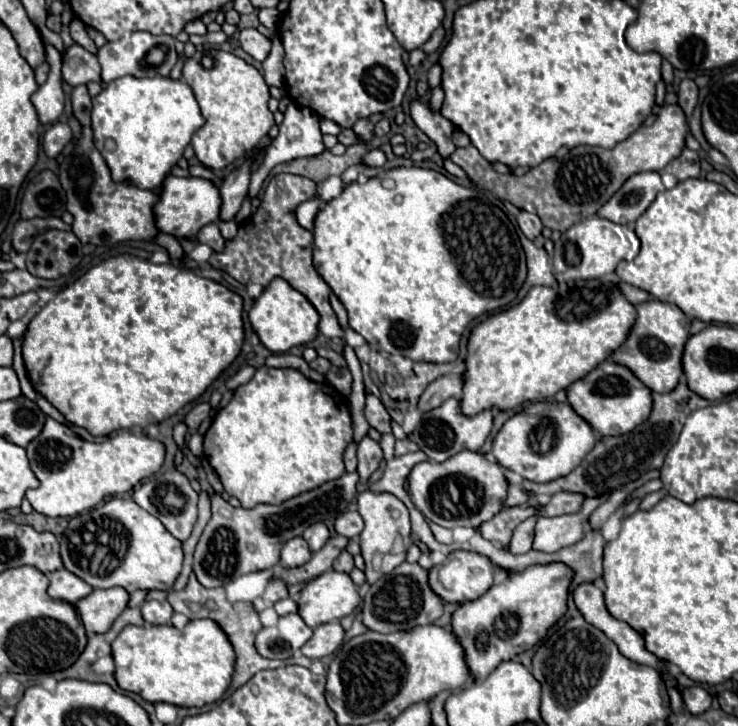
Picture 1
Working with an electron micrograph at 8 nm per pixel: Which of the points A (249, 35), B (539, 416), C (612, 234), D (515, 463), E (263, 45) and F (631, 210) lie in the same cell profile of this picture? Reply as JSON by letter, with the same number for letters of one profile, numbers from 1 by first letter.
{"A":1,"B":2,"C":3,"D":2,"E":1,"F":4}

